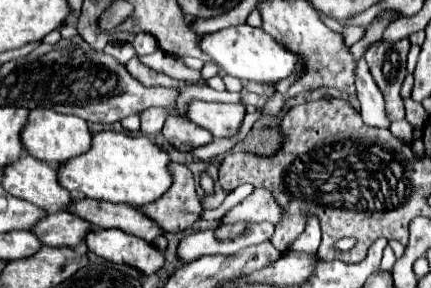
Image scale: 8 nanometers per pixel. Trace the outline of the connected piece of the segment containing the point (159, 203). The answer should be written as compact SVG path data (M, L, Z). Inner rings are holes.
M172 161L170 173L174 175L174 185L170 185L170 191L166 191L162 199L146 203L146 207L140 207L140 211L146 217L154 219L166 233L176 233L190 229L198 221L202 207L190 169L182 163Z

